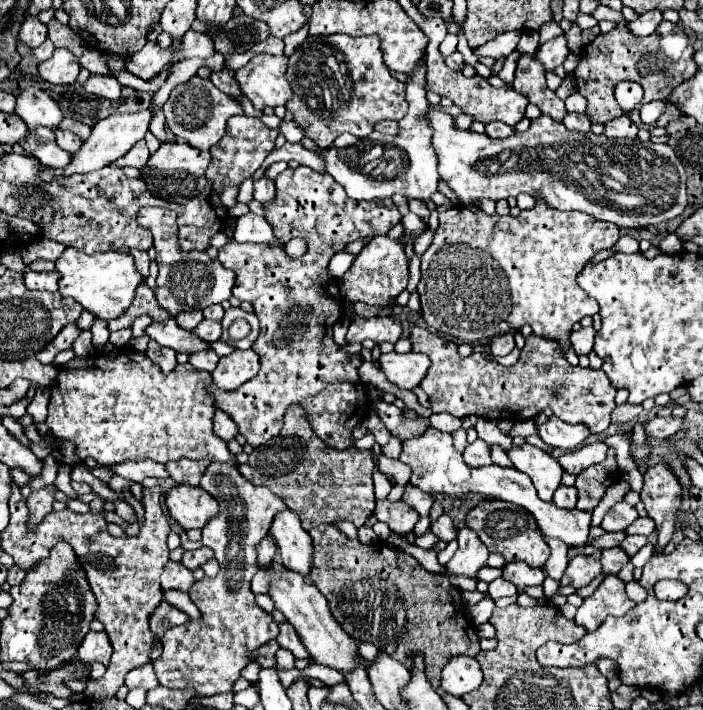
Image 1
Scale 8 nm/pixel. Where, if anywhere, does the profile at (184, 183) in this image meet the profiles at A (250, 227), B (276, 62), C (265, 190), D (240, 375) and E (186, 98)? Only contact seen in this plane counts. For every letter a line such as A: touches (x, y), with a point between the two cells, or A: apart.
A: apart
B: apart
C: apart
D: apart
E: touches (192, 145)

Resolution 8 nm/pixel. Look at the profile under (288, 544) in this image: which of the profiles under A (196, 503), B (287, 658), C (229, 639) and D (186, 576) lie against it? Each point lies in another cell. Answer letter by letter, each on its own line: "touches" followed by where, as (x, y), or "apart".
A: apart
B: apart
C: touches (274, 518)
D: apart

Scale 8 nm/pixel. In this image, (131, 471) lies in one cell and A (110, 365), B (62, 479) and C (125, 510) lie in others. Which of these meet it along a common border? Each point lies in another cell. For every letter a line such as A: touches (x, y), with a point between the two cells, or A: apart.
A: touches (139, 460)
B: apart
C: apart

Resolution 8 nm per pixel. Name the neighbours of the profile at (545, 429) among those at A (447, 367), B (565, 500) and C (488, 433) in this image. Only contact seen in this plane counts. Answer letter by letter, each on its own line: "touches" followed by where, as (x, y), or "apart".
A: touches (571, 423)
B: apart
C: apart

